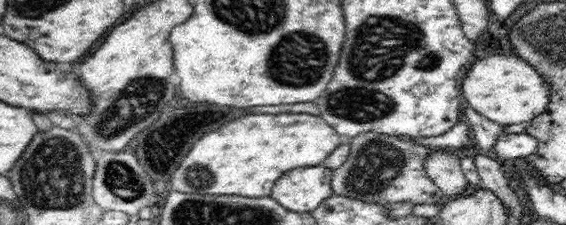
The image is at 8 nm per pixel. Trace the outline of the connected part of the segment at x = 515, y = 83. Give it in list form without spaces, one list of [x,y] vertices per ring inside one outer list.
[[[512,54],[488,56],[470,65],[461,83],[461,91],[472,109],[505,127],[519,122],[528,124],[550,104],[550,89],[542,84],[534,66]]]

